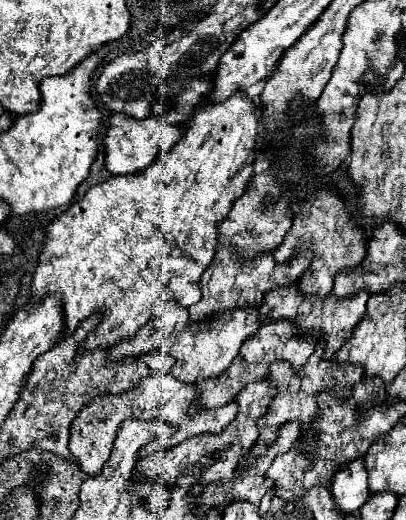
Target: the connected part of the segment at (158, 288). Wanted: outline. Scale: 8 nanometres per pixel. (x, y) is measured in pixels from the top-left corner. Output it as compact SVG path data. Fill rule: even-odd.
M209 77L191 79L189 91L185 91L185 95L181 95L173 107L175 117L169 115L165 105L155 103L153 113L161 115L167 123L181 123L185 127L183 137L169 151L157 155L157 159L141 173L115 175L99 185L93 185L81 201L73 203L69 211L61 213L45 229L43 249L39 251L39 263L31 281L29 303L41 303L53 293L63 295L65 319L61 337L69 335L83 319L99 311L101 321L77 347L77 355L81 355L81 351L109 349L123 339L133 339L133 335L151 317L161 315L171 307L169 301L177 301L177 305L187 307L187 313L189 305L199 301L199 279L215 255L215 223L225 219L233 199L245 191L253 175L259 123L255 103L247 95L233 95L233 99L227 99L227 103L207 105L203 111L189 117L193 105L199 105L207 93Z

